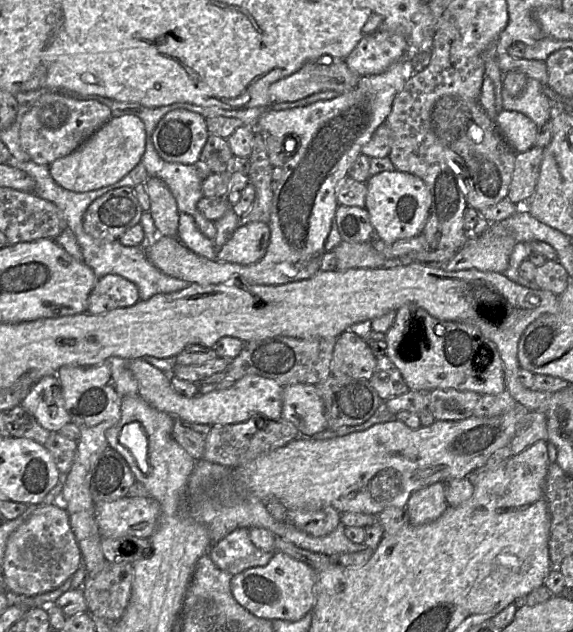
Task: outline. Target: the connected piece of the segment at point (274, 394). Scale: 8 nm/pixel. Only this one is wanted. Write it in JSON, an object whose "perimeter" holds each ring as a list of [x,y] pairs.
{"perimeter":[[[143,358],[131,359],[130,369],[138,382],[138,394],[149,405],[189,422],[212,426],[245,422],[253,416],[277,419],[282,415],[283,386],[269,378],[248,374],[236,380],[228,389],[185,397],[173,389],[169,373],[154,367]]]}

